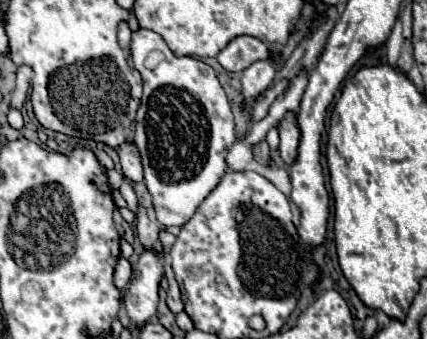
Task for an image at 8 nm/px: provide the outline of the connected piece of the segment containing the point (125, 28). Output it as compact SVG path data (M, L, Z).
M120 22L120 26L118 26L118 44L128 52L130 48L128 48L128 44L130 44L130 34L132 34L132 30L130 30L130 26L128 26L128 22Z

